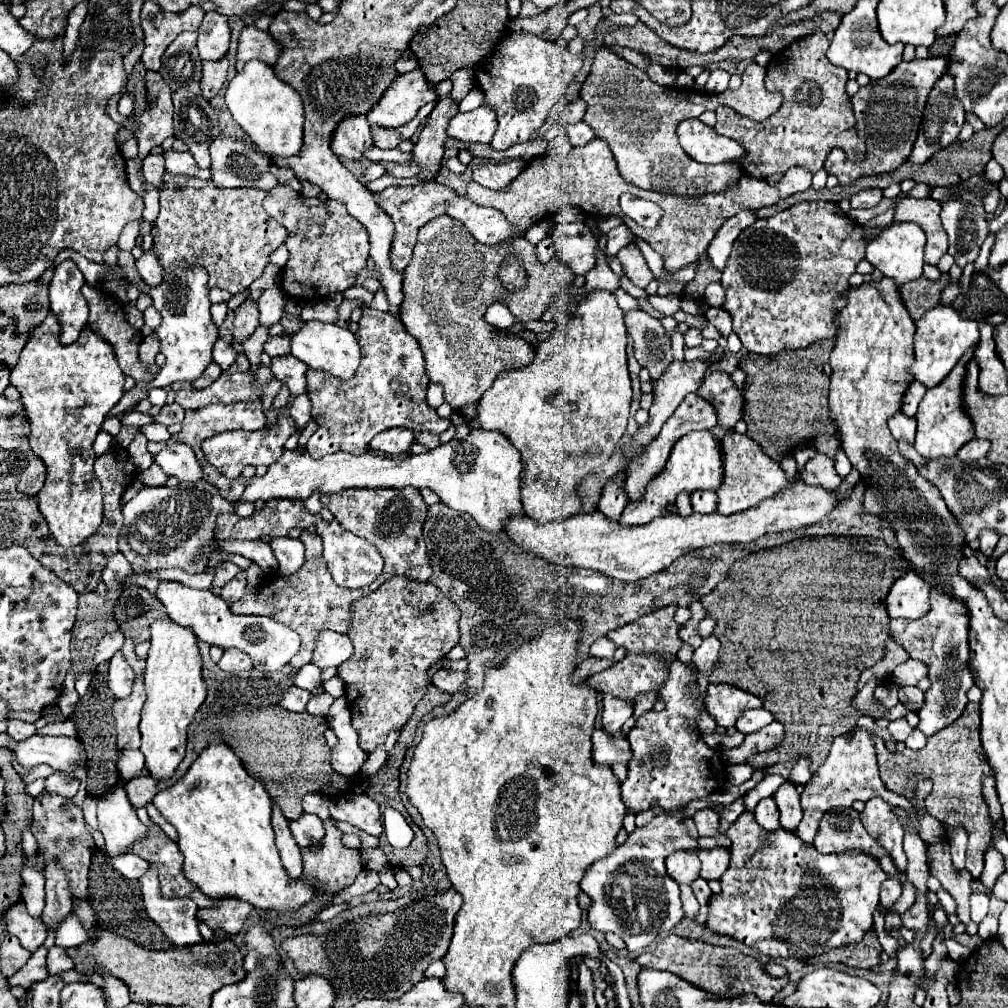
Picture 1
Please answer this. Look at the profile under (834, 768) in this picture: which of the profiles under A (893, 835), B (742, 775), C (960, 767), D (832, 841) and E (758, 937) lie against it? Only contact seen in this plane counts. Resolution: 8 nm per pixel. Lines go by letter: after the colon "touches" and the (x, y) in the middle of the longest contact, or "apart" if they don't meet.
A: touches (881, 799)
B: apart
C: touches (881, 778)
D: touches (823, 814)
E: touches (801, 838)

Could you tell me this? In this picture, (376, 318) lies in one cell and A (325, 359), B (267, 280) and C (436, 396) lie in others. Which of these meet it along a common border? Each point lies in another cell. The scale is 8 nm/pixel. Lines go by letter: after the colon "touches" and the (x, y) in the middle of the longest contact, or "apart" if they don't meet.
A: touches (338, 377)
B: apart
C: touches (426, 401)

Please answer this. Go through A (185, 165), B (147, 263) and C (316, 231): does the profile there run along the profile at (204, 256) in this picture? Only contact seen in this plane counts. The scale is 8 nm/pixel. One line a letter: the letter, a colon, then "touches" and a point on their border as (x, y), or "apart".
A: touches (188, 176)
B: touches (157, 256)
C: touches (275, 219)

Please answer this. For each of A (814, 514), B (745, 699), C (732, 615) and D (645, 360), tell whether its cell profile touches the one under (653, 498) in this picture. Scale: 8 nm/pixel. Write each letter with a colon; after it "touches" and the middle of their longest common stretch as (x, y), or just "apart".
A: touches (643, 523)
B: apart
C: apart
D: apart

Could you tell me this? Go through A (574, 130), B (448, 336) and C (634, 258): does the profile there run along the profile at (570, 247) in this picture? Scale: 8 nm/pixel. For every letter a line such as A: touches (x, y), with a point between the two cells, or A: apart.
A: apart
B: touches (564, 265)
C: apart

